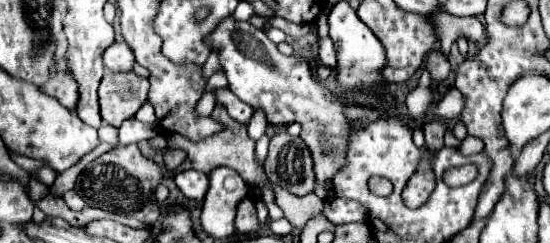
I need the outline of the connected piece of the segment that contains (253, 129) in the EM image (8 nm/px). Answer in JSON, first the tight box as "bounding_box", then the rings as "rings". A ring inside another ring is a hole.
{"bounding_box":[249,114,267,141],"rings":[[[257,114],[255,118],[251,118],[251,122],[249,122],[249,136],[254,141],[259,140],[265,130],[267,130],[267,124],[265,124],[265,118],[261,114]]]}

